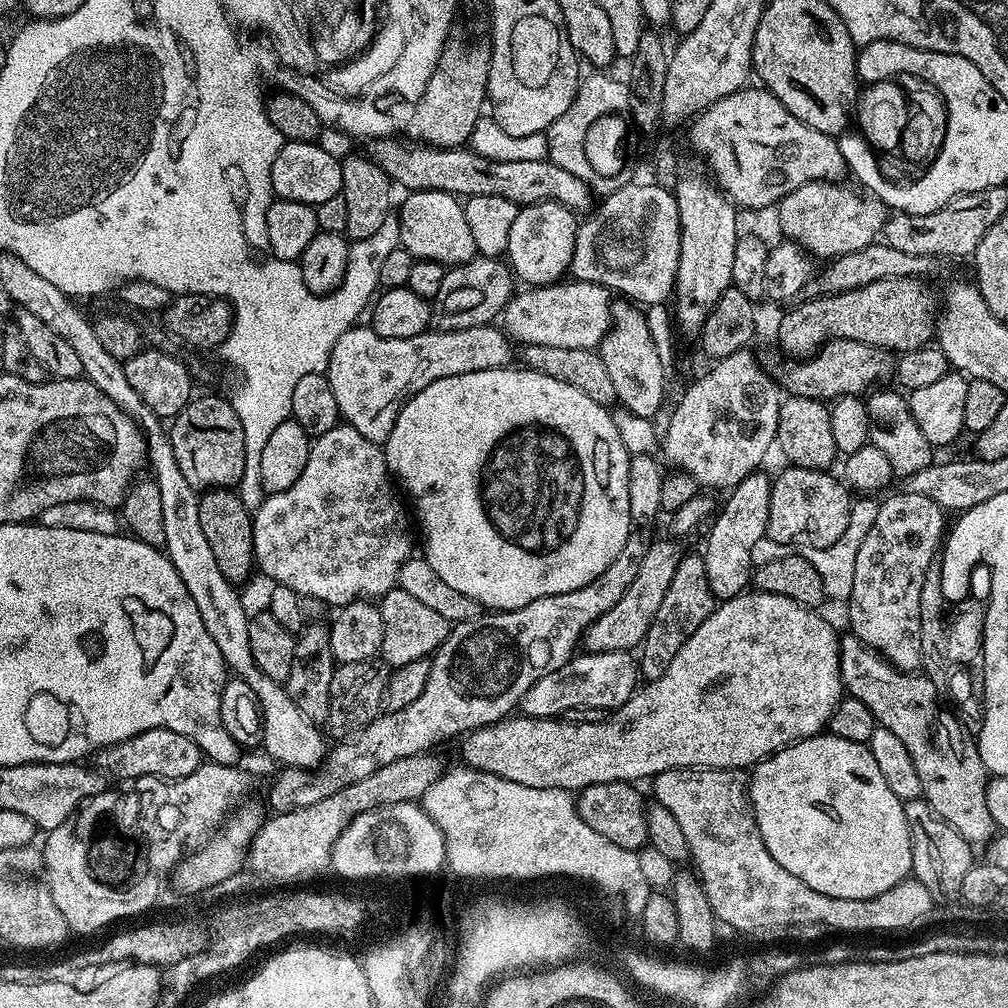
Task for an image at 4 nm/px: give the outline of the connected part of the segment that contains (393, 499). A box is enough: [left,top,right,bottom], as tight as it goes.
[252,422,413,606]

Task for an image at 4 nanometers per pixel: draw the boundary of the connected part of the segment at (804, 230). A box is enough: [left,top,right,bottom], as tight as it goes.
[778,180,890,258]

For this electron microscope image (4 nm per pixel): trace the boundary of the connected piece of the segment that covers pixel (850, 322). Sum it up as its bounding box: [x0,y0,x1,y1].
[776,276,938,358]

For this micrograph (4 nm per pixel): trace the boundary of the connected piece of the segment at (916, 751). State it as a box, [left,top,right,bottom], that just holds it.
[840,634,997,846]

